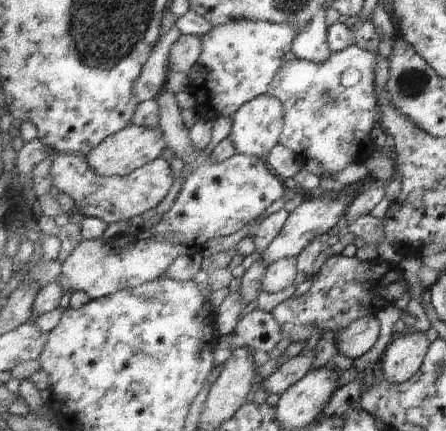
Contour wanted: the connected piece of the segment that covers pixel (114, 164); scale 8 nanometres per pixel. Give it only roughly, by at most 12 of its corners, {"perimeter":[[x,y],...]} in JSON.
{"perimeter":[[131,124],[86,158],[100,175],[122,177],[167,150],[160,126]]}

